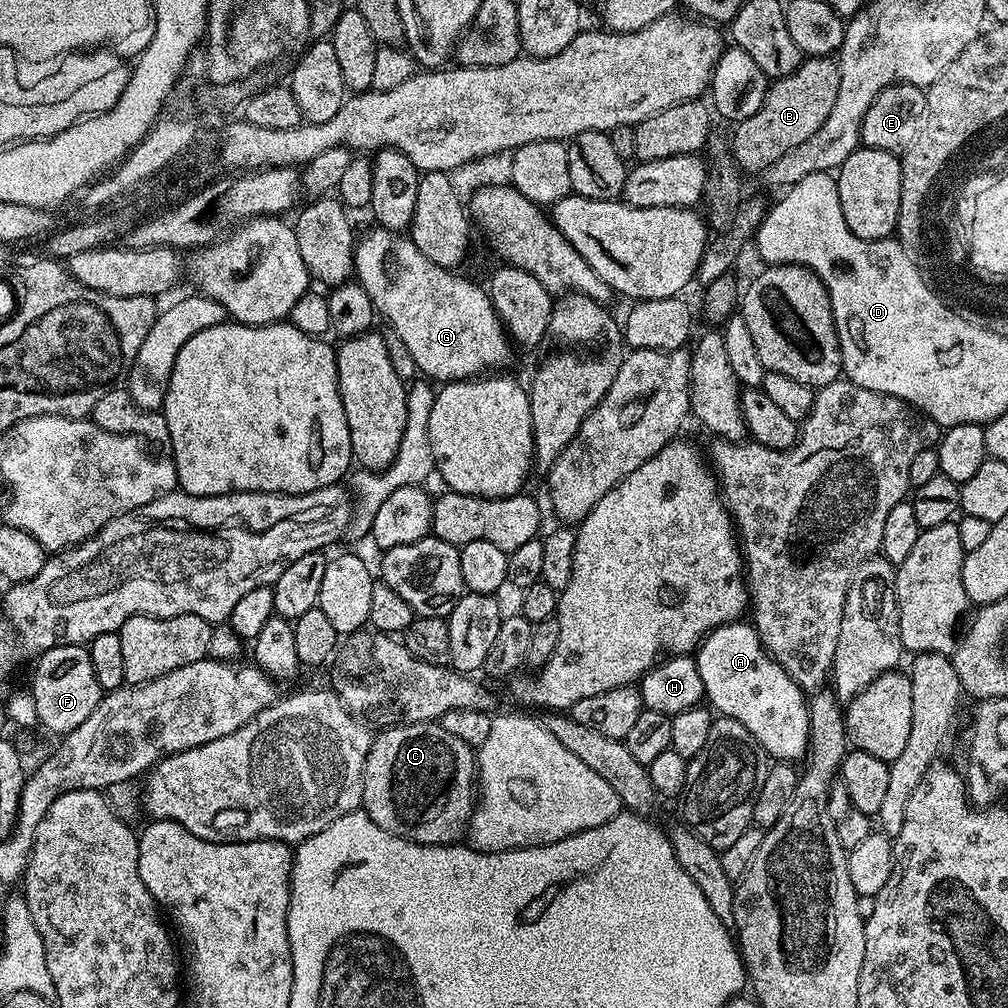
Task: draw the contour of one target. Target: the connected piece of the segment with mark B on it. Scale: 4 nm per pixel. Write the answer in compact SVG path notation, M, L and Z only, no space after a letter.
M814 56L805 59L790 74L773 79L763 106L750 118L735 125L736 137L732 140L731 155L745 173L763 173L782 154L806 142L830 118L834 98L838 98L839 63L831 56Z

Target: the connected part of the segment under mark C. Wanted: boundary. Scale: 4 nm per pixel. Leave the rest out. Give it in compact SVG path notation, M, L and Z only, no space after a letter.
M438 722L427 724L402 724L399 726L388 726L375 733L370 750L366 754L366 766L364 767L364 785L362 786L362 808L368 817L382 830L386 830L395 836L401 836L403 840L412 840L415 844L455 844L465 835L468 821L472 818L474 797L478 792L478 773L476 771L476 752L466 742L459 738L453 738L446 734Z

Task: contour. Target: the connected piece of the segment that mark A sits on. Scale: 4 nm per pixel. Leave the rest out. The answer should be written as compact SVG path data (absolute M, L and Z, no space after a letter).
M751 623L724 624L714 629L701 640L700 647L694 653L694 659L698 666L698 674L702 676L707 703L719 715L729 716L742 722L742 726L746 726L746 730L750 730L752 737L760 743L761 753L768 755L769 752L773 756L771 759L776 762L800 762L807 757L810 714L805 689L796 685L780 665L768 655L768 651L764 649L764 643L758 638L756 629Z

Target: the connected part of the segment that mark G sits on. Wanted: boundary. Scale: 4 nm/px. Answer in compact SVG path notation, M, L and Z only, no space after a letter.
M372 226L372 229L355 241L355 279L370 294L370 302L381 317L389 320L391 331L406 342L417 369L429 381L451 382L471 380L487 373L500 370L508 360L510 337L500 316L494 310L487 291L470 280L466 280L455 271L438 266L414 246L407 235L397 234L388 228Z

